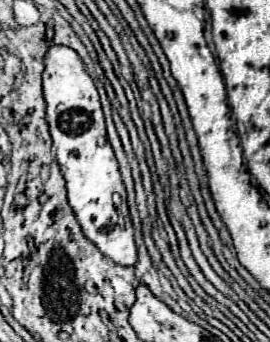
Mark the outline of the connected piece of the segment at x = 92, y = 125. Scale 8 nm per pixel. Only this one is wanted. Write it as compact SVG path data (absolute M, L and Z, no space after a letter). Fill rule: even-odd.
M51 46L47 50L45 72L43 72L43 94L45 94L45 102L47 102L47 124L49 124L49 132L53 138L55 156L57 156L57 162L61 166L61 174L65 176L65 184L67 184L69 206L73 208L85 238L89 238L99 248L99 252L103 256L111 258L115 264L135 266L137 250L135 250L135 242L133 242L131 216L129 216L129 210L125 204L125 186L123 186L123 180L119 174L119 164L115 160L113 148L107 140L105 118L103 118L103 110L101 110L99 94L93 84L93 78L87 74L83 60L69 46ZM115 194L121 196L119 206L113 204Z

